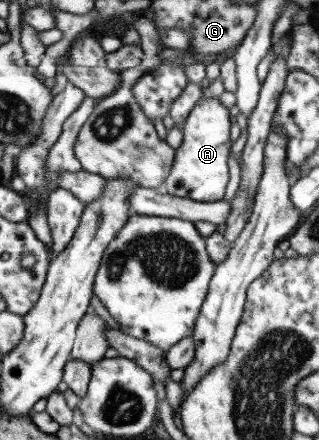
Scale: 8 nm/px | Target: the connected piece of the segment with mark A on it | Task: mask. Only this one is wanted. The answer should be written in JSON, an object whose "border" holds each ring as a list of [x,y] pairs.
{"border":[[[218,96],[203,98],[194,105],[183,124],[183,141],[175,150],[172,170],[162,185],[164,192],[198,202],[223,199],[228,184],[228,156],[231,150],[230,114]]]}

